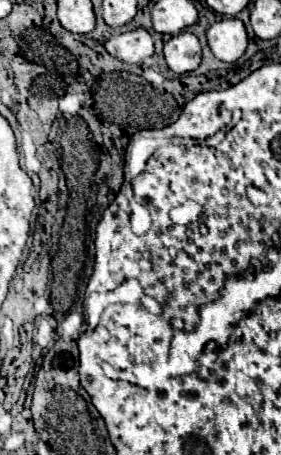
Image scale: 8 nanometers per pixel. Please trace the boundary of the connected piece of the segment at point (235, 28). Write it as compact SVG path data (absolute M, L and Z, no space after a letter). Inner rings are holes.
M222 18L214 22L208 28L206 38L212 54L222 62L238 60L248 46L246 28L238 18Z

